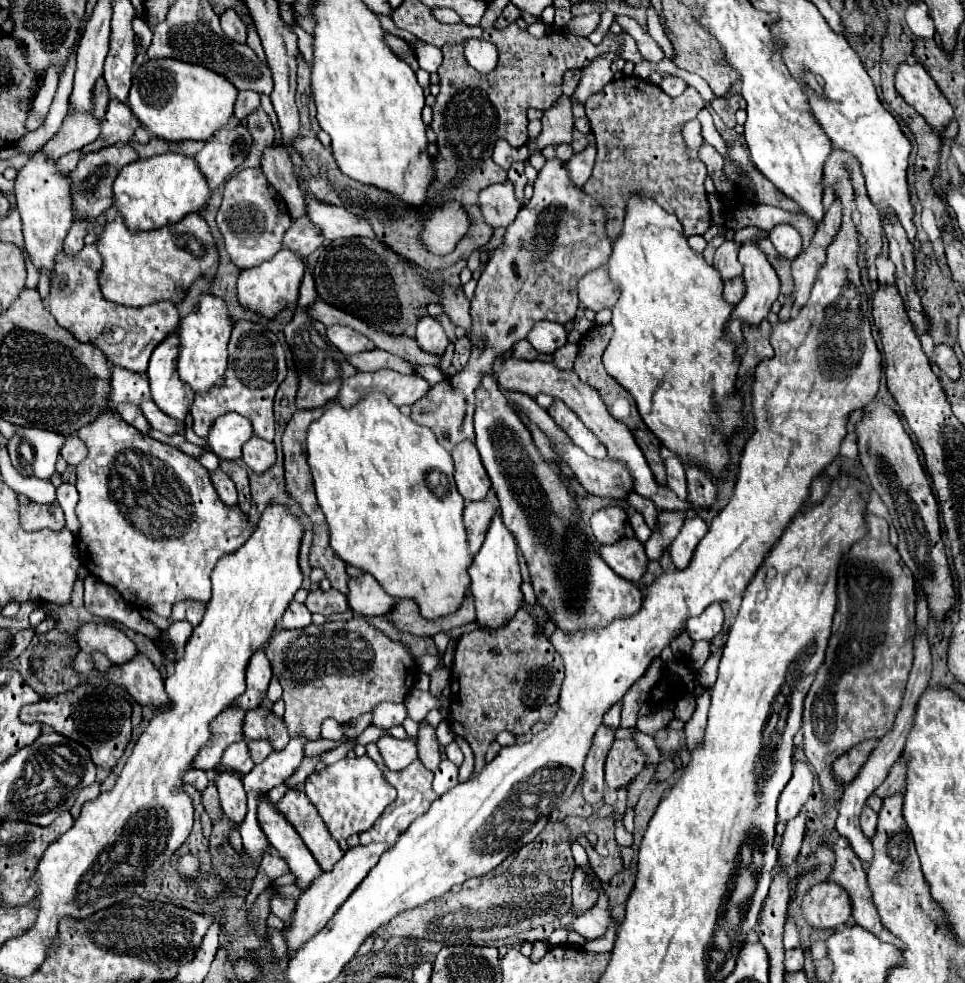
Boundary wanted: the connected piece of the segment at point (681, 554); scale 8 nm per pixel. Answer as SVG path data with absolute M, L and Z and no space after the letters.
M690 518L690 520L684 520L684 526L680 530L680 534L674 538L674 542L670 544L668 552L670 552L670 558L674 562L676 568L686 568L700 538L708 532L708 526L702 518Z

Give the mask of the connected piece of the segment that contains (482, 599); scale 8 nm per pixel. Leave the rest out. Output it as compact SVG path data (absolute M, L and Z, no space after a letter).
M500 512L494 514L490 528L486 532L486 540L480 552L474 556L468 568L468 574L472 580L470 590L476 602L478 622L484 624L484 628L488 630L496 630L504 626L508 620L512 620L512 616L516 614L522 602L522 592L520 592L522 578L520 578L520 566L518 566L518 546L516 546L512 532L504 526Z

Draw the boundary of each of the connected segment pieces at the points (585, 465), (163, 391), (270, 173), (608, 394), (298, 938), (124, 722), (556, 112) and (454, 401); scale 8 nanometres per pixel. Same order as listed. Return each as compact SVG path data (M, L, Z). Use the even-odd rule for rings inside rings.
M506 392L506 396L508 396L508 402L512 404L514 410L518 410L522 416L526 416L532 424L536 424L548 436L556 454L568 464L568 468L574 472L574 476L578 478L578 482L584 486L586 492L590 492L594 496L608 496L608 498L614 498L614 500L624 500L626 498L626 494L632 490L632 478L630 478L628 468L620 460L590 458L582 448L578 448L570 438L566 438L566 432L562 432L562 428L558 428L558 424L554 424L554 420L548 416L548 412L544 408L540 408L534 402L534 398L522 396L522 392Z
M170 336L164 340L150 358L148 380L150 394L154 404L166 412L170 418L184 422L190 414L190 406L194 400L194 392L188 384L182 384L176 372L176 356L178 356L178 336Z
M282 144L280 146L270 146L270 148L264 150L264 154L262 154L262 166L260 168L266 174L268 182L276 188L276 192L286 202L292 220L306 216L304 194L302 194L298 182L294 180L292 164L290 164L288 152L284 150Z
M592 326L592 330L588 330L580 342L578 342L578 358L574 364L574 372L578 374L578 378L592 386L602 400L606 402L606 406L612 406L612 402L616 398L628 398L628 392L614 380L608 376L608 372L602 366L602 352L608 346L612 338L612 326Z
M372 842L368 846L354 846L350 848L342 860L334 866L332 872L324 872L318 880L314 880L310 884L310 888L306 892L300 894L298 902L296 902L296 912L292 918L292 924L284 928L284 936L288 940L290 946L290 954L294 954L296 950L300 950L304 946L304 942L308 938L312 938L318 930L322 930L322 926L328 924L328 920L336 914L336 910L348 900L348 896L358 888L358 884L366 878L366 874L376 866L376 862L380 860L380 856L390 848L390 844L386 842Z
M82 684L72 692L60 694L56 698L44 698L36 704L24 706L20 712L20 720L24 724L34 724L34 722L48 724L58 734L86 744L94 764L104 770L110 770L116 766L116 762L124 754L126 744L130 742L130 732L132 732L130 714L132 714L132 706L114 690L106 686Z
M560 96L554 100L554 104L544 110L542 116L542 132L528 140L530 152L534 150L544 150L550 144L570 144L572 142L572 126L574 126L574 116L572 116L572 102L568 96Z
M550 160L534 182L534 196L524 202L516 220L506 228L504 242L492 252L482 272L472 306L472 354L462 372L450 384L434 384L430 392L412 406L412 420L428 426L438 442L452 452L462 440L474 438L472 416L476 410L476 390L482 376L492 374L496 358L506 354L514 342L522 340L534 322L550 320L566 324L578 310L576 282L590 270L608 262L612 254L610 238L604 230L604 208L572 186L566 164Z

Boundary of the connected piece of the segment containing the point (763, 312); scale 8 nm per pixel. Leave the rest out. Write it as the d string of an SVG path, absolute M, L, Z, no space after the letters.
M744 244L740 248L738 260L744 266L742 276L746 284L746 294L734 306L732 320L758 326L768 316L772 302L780 294L780 280L774 268L768 264L766 256L760 252L758 244Z

